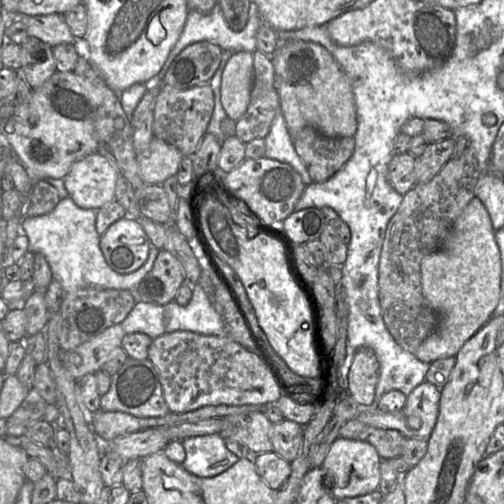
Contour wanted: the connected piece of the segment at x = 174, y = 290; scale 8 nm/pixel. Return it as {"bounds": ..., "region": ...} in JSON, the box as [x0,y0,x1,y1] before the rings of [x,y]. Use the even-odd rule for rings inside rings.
{"bounds":[135,249,185,305],"region":[[[161,249],[135,294],[140,301],[165,305],[175,299],[184,282],[185,273],[181,263],[170,252]]]}

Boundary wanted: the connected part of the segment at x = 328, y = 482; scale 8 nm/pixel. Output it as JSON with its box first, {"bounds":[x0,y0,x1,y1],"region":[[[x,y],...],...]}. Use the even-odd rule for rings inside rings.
{"bounds":[322,437,382,500],"region":[[[338,437],[330,446],[322,464],[324,486],[335,500],[357,497],[378,490],[382,458],[368,442]]]}

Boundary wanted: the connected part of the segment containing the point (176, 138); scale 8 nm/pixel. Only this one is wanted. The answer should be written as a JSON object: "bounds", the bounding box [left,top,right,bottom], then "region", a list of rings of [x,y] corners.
{"bounds":[153,83,214,156],"region":[[[209,83],[179,90],[162,86],[153,107],[154,137],[175,146],[184,156],[191,156],[197,150],[214,109],[214,94]]]}

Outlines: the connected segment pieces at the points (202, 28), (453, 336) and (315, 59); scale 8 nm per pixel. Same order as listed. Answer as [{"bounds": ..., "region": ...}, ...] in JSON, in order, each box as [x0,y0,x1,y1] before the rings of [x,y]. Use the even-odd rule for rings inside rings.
[{"bounds":[154,1,263,82],"region":[[[253,1],[249,10],[249,17],[245,28],[239,32],[233,31],[227,24],[220,6],[217,4],[210,12],[200,12],[197,10],[189,10],[187,19],[182,30],[182,33],[177,40],[176,44],[170,51],[163,67],[159,71],[154,82],[162,82],[169,66],[175,59],[175,57],[188,45],[199,42],[209,41],[215,45],[218,45],[222,50],[229,50],[231,52],[247,51],[253,53],[257,49],[256,34],[259,26],[263,23],[263,20],[256,10]]]},{"bounds":[415,197,502,363],"region":[[[474,197],[454,222],[443,246],[421,262],[422,293],[438,316],[438,327],[415,351],[416,357],[431,363],[456,356],[461,347],[494,315],[500,300],[502,262],[490,215]]]},{"bounds":[270,40,358,141],"region":[[[302,40],[280,42],[270,58],[280,110],[292,141],[294,135],[305,126],[312,126],[320,134],[332,138],[355,135],[358,122],[351,82],[324,46]]]}]

